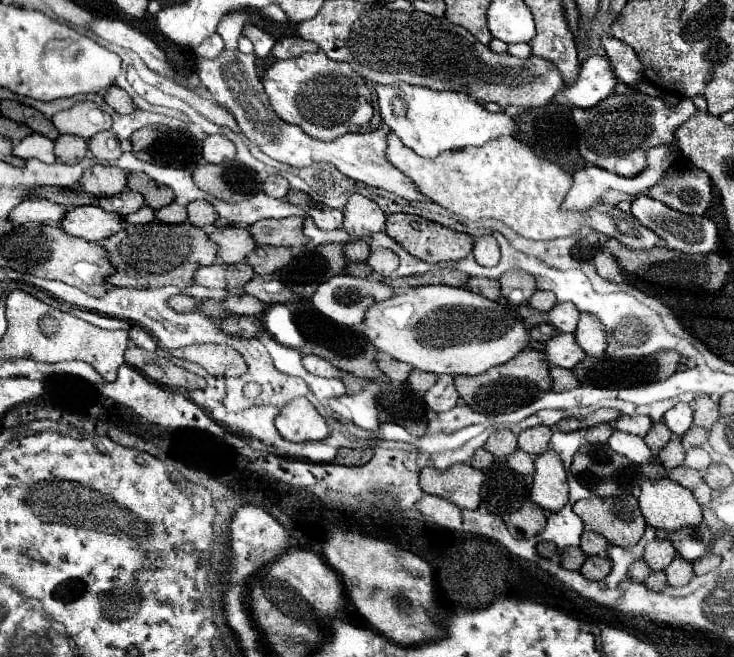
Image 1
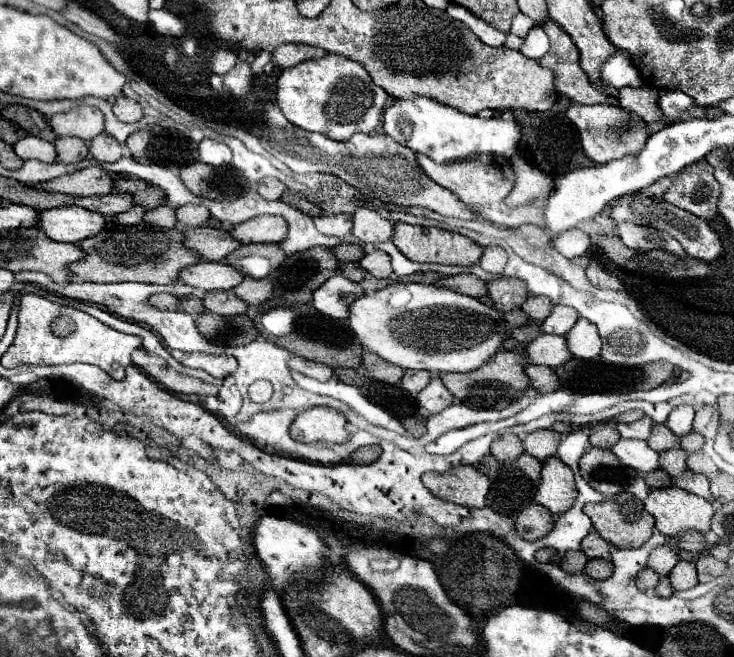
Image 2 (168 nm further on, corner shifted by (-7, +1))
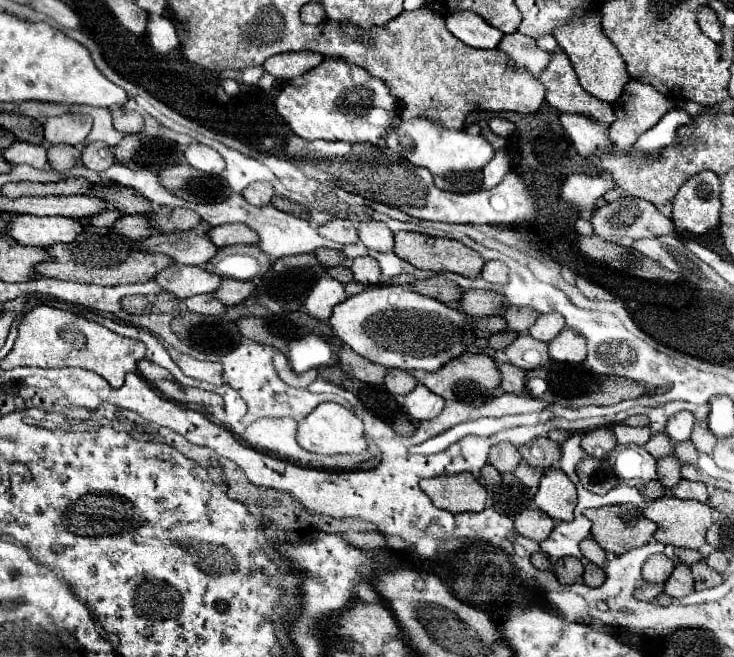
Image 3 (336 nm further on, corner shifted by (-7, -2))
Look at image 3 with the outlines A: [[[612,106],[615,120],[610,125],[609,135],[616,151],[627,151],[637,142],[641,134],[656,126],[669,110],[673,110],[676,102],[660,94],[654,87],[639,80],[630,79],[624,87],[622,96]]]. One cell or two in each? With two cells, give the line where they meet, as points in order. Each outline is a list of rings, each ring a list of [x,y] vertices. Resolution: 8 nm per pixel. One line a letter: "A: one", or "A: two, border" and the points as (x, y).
A: one

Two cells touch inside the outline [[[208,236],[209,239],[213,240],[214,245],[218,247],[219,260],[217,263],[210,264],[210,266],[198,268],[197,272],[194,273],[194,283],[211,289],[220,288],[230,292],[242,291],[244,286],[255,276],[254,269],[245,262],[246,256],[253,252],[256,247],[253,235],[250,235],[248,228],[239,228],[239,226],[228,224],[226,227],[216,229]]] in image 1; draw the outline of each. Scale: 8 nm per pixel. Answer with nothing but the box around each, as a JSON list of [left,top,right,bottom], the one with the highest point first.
[[208,224,256,264],[194,260,254,292]]

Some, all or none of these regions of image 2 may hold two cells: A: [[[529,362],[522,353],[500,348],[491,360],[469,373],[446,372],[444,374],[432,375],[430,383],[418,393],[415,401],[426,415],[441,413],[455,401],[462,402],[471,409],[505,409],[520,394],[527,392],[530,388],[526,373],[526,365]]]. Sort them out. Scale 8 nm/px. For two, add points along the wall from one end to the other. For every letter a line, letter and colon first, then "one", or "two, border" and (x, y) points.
A: two, border (437, 375), (445, 388), (456, 400)

